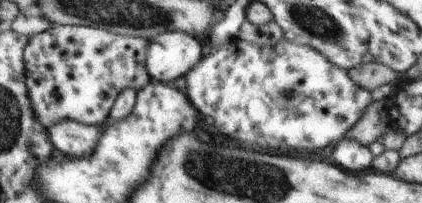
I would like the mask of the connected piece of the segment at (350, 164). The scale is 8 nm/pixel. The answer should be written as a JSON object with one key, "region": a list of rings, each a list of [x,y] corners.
{"region":[[[344,138],[334,144],[330,156],[338,167],[346,168],[350,172],[369,170],[373,162],[373,156],[368,151],[368,147],[355,140]]]}

